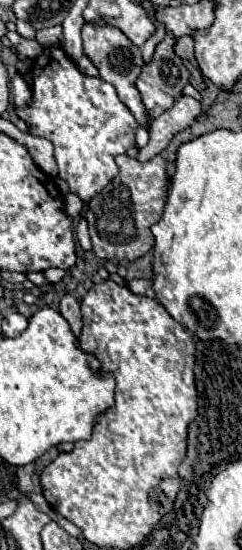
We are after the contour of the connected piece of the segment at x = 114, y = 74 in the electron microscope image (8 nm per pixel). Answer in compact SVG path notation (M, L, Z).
M85 24L81 30L83 36L83 50L85 56L95 64L95 68L99 70L99 78L113 84L117 88L117 94L121 98L121 102L131 110L131 114L135 116L135 120L139 122L139 126L149 128L151 118L147 114L147 108L141 100L141 92L135 88L135 80L143 68L143 56L139 46L135 46L119 28L113 26L97 26L97 24Z

